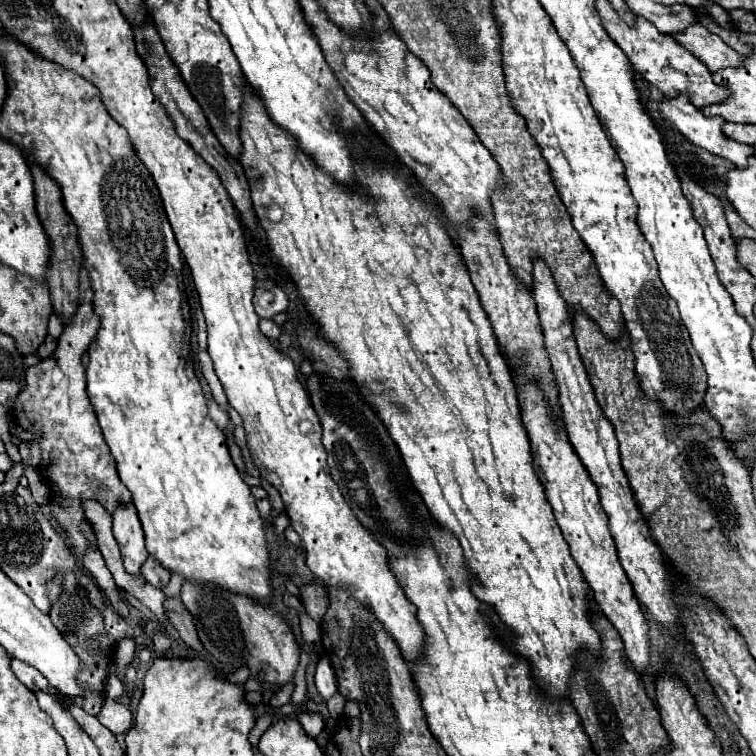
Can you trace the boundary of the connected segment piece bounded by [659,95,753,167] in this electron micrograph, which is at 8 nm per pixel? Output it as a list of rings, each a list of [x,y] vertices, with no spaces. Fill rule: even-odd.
[[[677,95],[677,97],[665,97],[661,103],[659,103],[659,113],[665,121],[669,121],[683,137],[687,137],[691,143],[695,143],[697,147],[703,147],[707,149],[709,153],[713,155],[719,155],[719,157],[725,157],[729,159],[731,163],[735,163],[737,167],[747,167],[747,157],[753,155],[751,151],[751,145],[741,145],[741,143],[735,143],[733,139],[727,139],[721,131],[721,125],[723,125],[723,117],[705,117],[691,101],[687,95]]]

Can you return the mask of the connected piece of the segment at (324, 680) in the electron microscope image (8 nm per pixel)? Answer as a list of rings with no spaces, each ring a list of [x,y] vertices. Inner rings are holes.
[[[321,657],[317,663],[317,671],[315,671],[315,687],[319,691],[319,695],[329,701],[335,693],[337,693],[337,677],[335,671],[329,663],[327,657]]]

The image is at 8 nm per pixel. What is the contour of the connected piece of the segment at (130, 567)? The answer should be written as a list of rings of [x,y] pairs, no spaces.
[[[129,503],[127,507],[119,507],[119,511],[115,511],[113,535],[119,543],[127,573],[139,575],[141,565],[147,561],[147,549],[145,549],[143,529],[137,519],[137,511],[135,511],[133,503]]]

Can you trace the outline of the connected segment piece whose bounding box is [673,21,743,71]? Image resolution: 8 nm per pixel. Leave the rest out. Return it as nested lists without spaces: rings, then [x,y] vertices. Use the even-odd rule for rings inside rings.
[[[699,21],[691,23],[679,35],[673,33],[673,39],[677,39],[679,45],[683,45],[697,59],[701,59],[709,67],[709,71],[717,71],[723,67],[737,67],[743,61],[743,55],[733,51],[727,43],[723,43],[721,37],[711,33]]]

